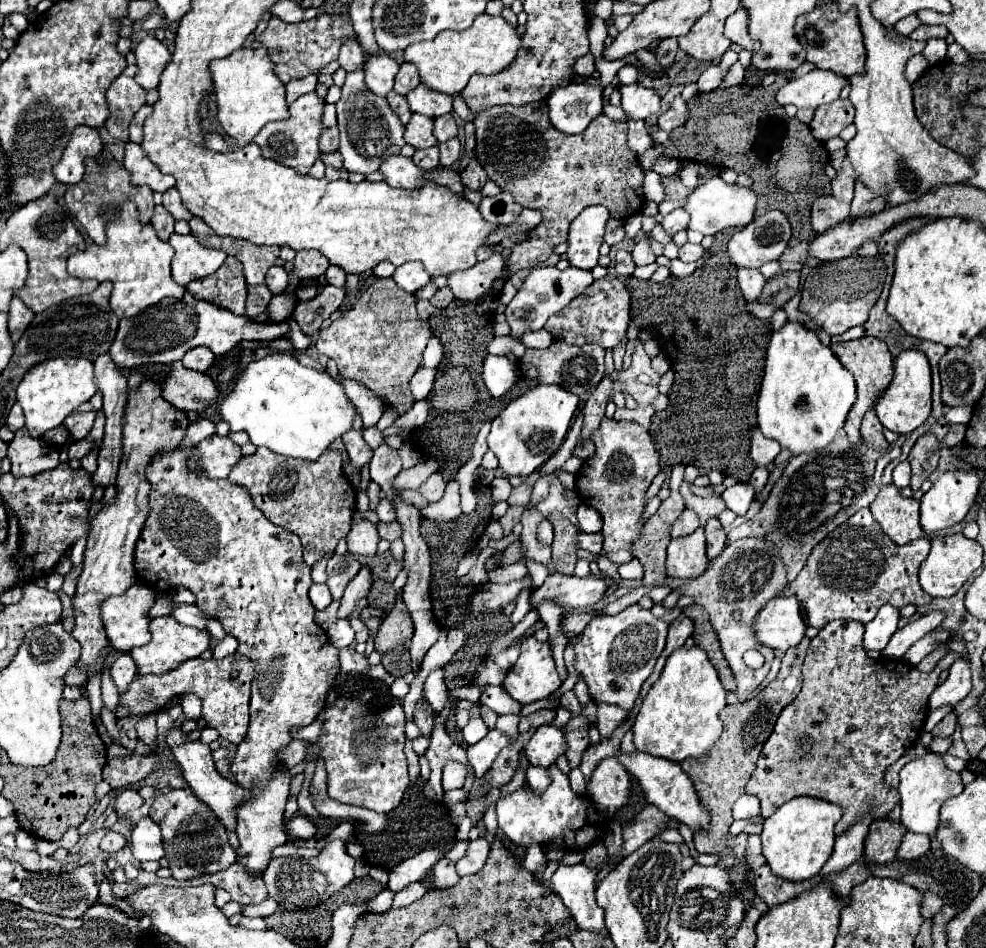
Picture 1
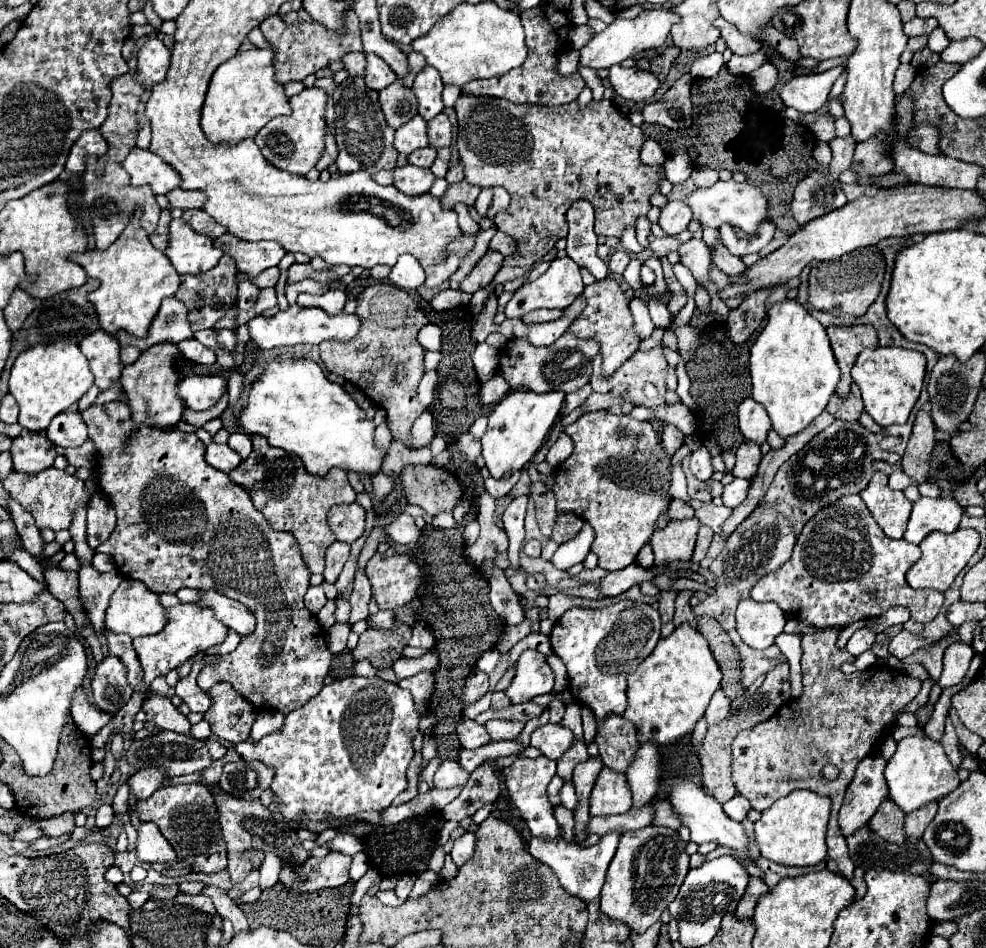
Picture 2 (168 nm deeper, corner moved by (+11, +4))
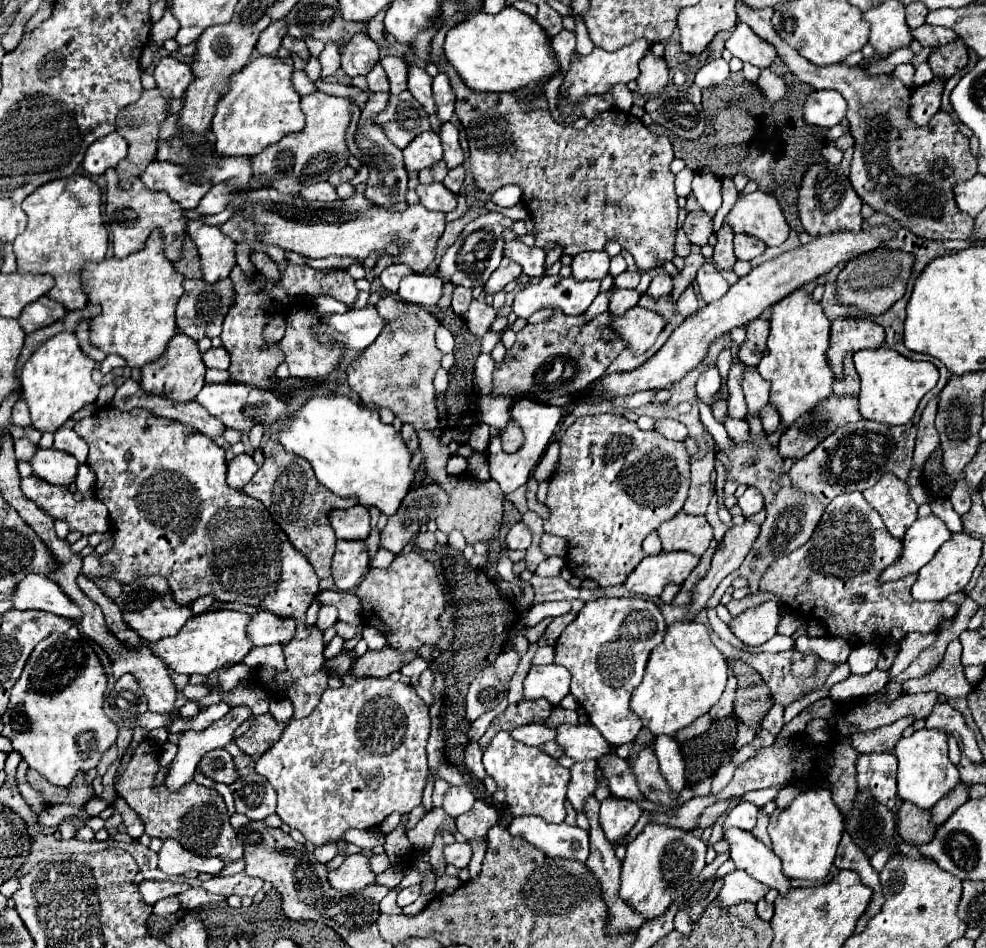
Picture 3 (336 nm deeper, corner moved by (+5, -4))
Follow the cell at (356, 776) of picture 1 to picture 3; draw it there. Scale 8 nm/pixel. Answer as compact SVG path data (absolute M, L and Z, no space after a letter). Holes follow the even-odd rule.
M361 678L357 680L353 686L341 686L337 690L325 690L317 708L303 720L291 720L287 724L287 728L283 730L281 738L271 746L271 750L267 750L259 760L257 760L257 774L265 776L271 786L275 788L279 800L277 800L277 814L279 818L289 824L291 828L299 830L309 842L313 842L315 846L323 844L323 842L331 842L331 840L339 840L341 834L349 828L359 828L359 830L371 830L377 828L391 812L411 812L415 806L421 804L421 794L425 788L425 778L427 778L427 740L429 740L429 732L431 732L431 718L429 718L429 708L425 706L425 702L415 694L415 690L409 684L403 682L393 682L389 678Z

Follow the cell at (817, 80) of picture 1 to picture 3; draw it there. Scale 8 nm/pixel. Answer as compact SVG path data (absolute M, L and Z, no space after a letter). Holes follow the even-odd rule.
M815 90L803 104L803 118L807 124L831 128L845 118L847 102L837 90Z

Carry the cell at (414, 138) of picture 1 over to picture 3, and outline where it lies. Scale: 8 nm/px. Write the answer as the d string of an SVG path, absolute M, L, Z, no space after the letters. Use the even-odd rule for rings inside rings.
M427 130L413 138L405 148L403 148L403 158L405 158L405 168L411 172L419 172L443 158L443 148L439 134L433 130Z

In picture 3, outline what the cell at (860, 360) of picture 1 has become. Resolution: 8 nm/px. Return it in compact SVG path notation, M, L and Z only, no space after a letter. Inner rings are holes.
M837 318L831 324L831 348L827 352L827 360L833 368L835 378L843 378L843 358L847 352L859 350L877 350L885 342L885 332L877 324L869 320L853 320L853 318Z

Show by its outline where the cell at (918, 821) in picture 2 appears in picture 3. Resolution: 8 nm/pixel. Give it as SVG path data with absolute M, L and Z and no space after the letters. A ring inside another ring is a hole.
M959 784L959 788L955 788L955 792L949 792L947 796L943 796L943 800L939 800L939 804L935 804L935 808L931 808L931 824L941 826L961 804L965 804L967 788L969 788L969 784Z

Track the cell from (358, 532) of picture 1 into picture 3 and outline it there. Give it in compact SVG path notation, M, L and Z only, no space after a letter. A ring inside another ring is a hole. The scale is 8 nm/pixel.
M361 504L347 510L333 510L329 520L339 540L365 540L371 532L369 512Z

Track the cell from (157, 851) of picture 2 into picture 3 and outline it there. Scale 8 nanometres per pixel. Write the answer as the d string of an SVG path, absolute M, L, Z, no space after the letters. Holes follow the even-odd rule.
M171 838L163 840L163 846L161 846L157 858L159 858L159 870L169 876L179 876L189 870L207 872L207 874L215 876L225 866L223 862L219 862L215 858L203 858L203 856L195 856L195 854L187 852L179 842L175 842Z

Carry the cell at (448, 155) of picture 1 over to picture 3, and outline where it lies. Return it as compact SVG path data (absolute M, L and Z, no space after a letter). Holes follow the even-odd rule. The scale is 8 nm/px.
M457 166L457 168L451 168L447 172L443 184L445 184L447 190L451 190L451 192L457 194L461 190L461 186L463 186L463 180L465 180L465 170L463 170L463 166Z

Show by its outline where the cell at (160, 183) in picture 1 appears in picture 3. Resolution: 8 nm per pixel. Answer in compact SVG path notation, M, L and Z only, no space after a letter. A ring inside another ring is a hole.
M151 162L139 176L147 190L163 190L181 208L197 208L199 200L207 194L207 184L195 184L179 176L179 164L173 162Z

